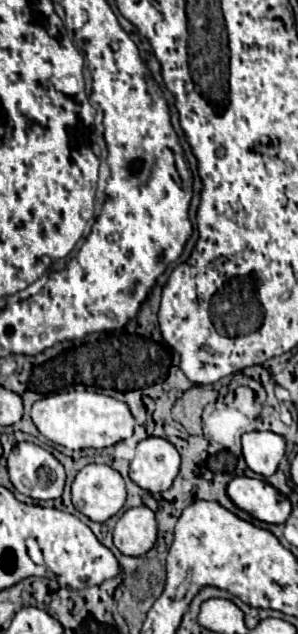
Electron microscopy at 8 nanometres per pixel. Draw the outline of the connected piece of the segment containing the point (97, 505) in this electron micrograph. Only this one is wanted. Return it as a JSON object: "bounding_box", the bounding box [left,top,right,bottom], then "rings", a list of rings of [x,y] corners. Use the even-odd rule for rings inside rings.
{"bounding_box":[72,464,124,522],"rings":[[[86,464],[72,482],[72,504],[94,522],[106,522],[118,514],[124,500],[124,480],[106,464]]]}

